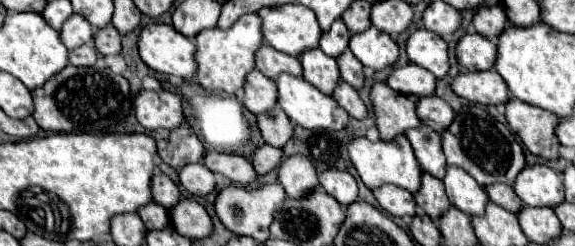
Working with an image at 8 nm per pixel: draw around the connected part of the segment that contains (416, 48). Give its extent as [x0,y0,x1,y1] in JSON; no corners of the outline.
[407,29,449,79]

